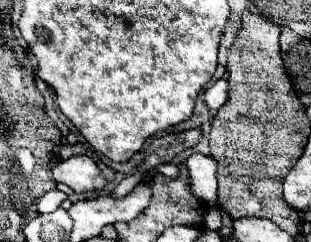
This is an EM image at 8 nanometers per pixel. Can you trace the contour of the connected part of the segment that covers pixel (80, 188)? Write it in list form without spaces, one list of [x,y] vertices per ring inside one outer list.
[[[78,155],[72,159],[60,161],[52,169],[52,173],[54,173],[56,183],[66,183],[74,193],[106,189],[106,179],[102,177],[96,163],[86,155]]]

